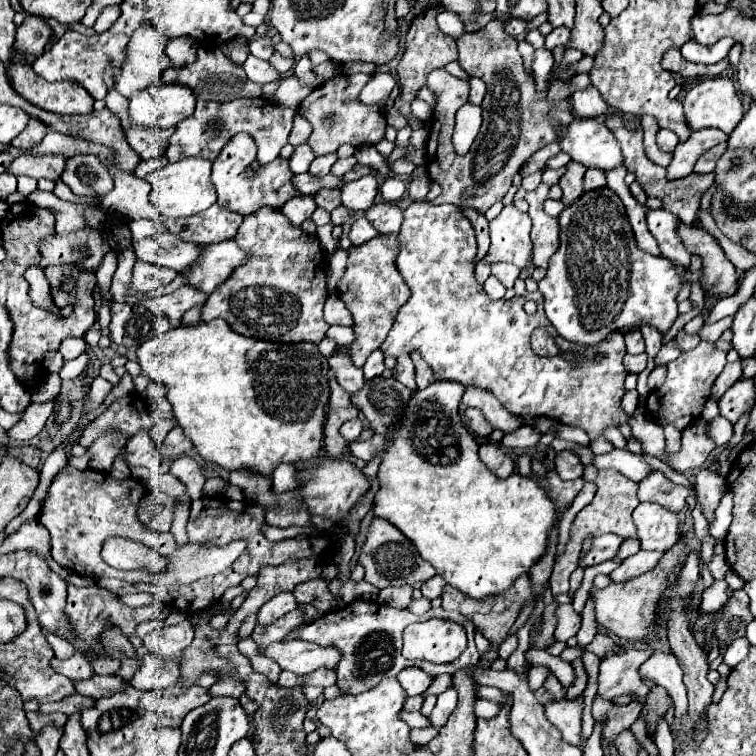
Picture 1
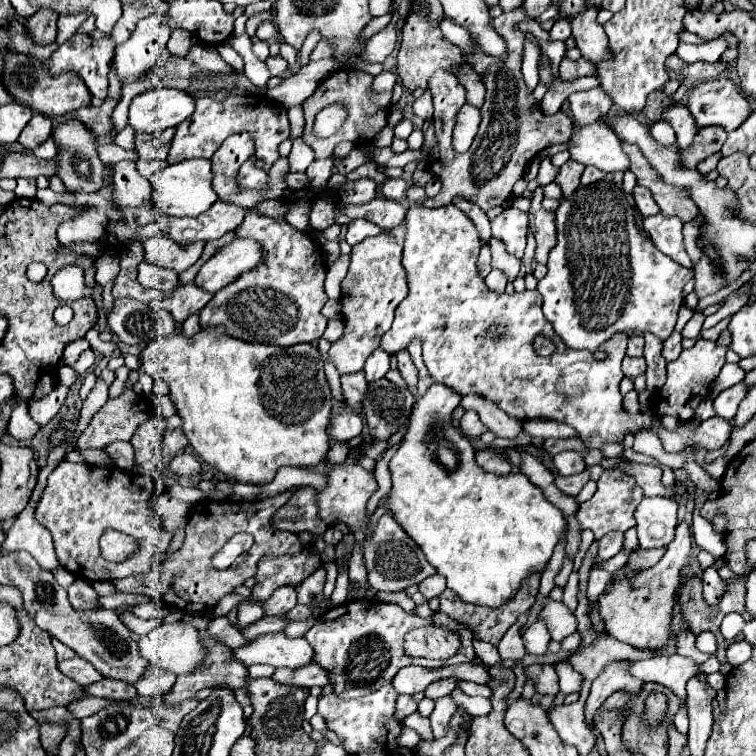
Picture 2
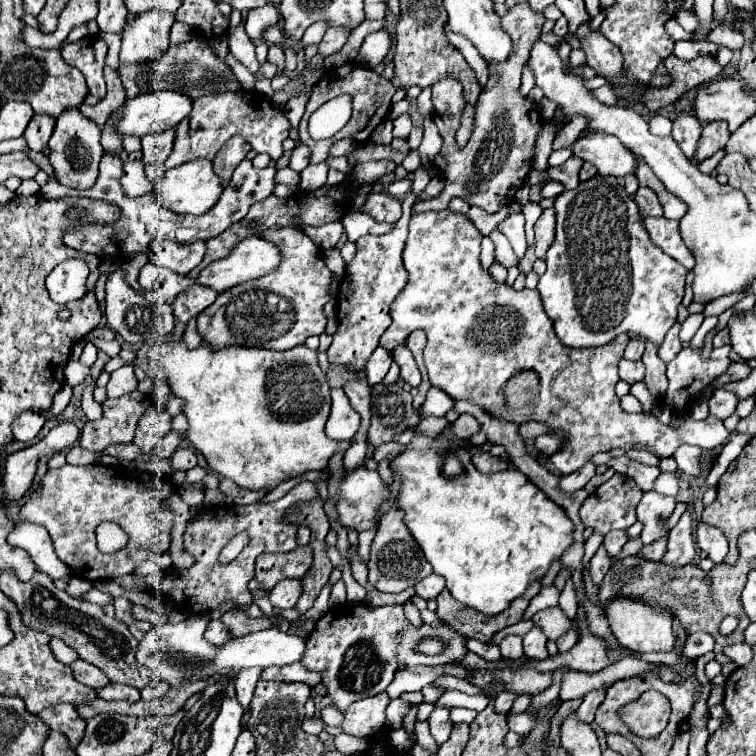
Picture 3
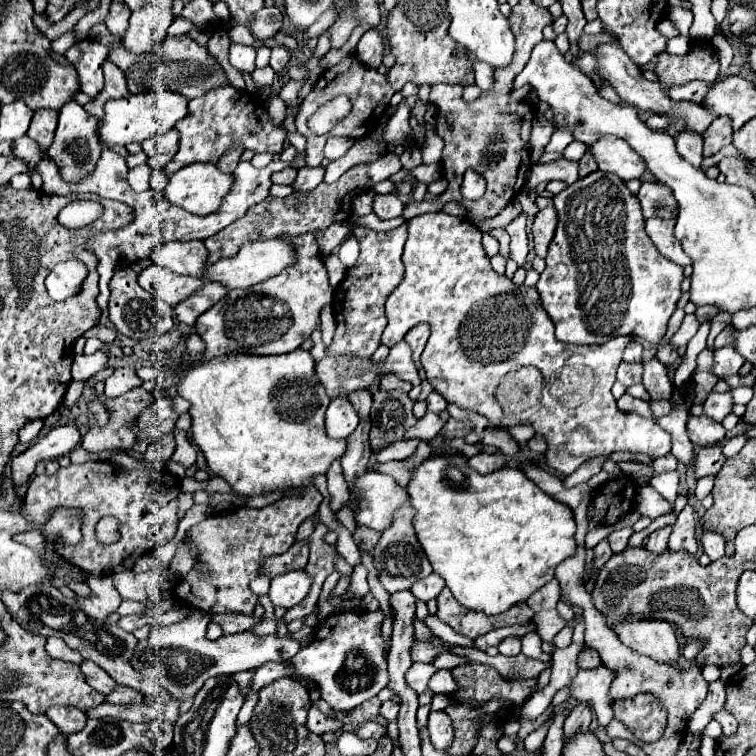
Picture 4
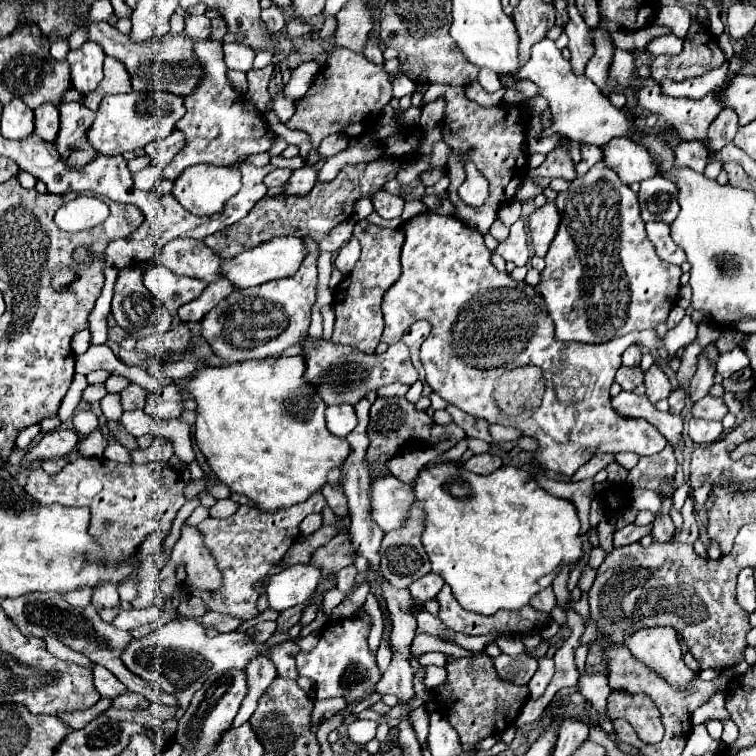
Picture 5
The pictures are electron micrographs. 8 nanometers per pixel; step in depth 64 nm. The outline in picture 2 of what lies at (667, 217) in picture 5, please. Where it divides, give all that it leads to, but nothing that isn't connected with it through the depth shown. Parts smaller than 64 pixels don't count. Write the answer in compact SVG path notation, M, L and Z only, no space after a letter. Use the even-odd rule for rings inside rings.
M636 186L634 192L632 192L632 196L634 196L634 200L636 200L638 210L640 210L642 216L652 216L652 214L658 214L658 212L660 212L660 208L658 208L658 204L654 202L654 198L650 196L648 188Z

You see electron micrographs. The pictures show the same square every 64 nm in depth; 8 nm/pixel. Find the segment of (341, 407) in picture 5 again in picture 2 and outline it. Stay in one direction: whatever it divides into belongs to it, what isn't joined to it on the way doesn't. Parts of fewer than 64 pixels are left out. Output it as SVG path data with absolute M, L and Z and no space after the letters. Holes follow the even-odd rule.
M326 364L326 378L332 386L332 394L334 398L342 398L342 390L340 390L340 372L336 370L334 364ZM338 414L332 420L330 434L334 438L346 442L346 440L352 440L354 436L358 436L362 432L362 428L364 428L364 424L358 414Z

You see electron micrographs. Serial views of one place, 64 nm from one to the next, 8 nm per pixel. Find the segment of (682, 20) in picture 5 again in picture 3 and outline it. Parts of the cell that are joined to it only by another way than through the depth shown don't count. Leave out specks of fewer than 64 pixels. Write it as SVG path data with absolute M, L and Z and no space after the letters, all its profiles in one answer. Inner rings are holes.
M678 10L676 22L678 22L684 30L690 30L690 32L694 32L696 28L700 28L700 22L696 20L696 14L690 12L690 10Z

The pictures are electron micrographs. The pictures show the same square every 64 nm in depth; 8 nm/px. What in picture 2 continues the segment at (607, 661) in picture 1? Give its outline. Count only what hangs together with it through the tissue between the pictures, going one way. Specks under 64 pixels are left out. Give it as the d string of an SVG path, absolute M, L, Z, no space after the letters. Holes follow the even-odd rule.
M630 660L610 662L598 674L598 678L592 682L592 690L590 690L590 696L586 700L586 720L592 720L596 708L600 708L604 704L604 700L608 696L612 696L616 690L622 690L622 692L640 692L644 682L634 678L628 672L628 666L630 666Z

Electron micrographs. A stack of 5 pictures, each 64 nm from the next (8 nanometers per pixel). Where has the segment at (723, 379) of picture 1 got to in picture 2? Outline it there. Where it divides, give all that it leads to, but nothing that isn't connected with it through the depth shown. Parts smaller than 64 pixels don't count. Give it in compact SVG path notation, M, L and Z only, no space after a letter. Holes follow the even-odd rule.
M726 363L716 380L710 386L710 398L717 397L723 390L742 381L746 373L738 363Z

